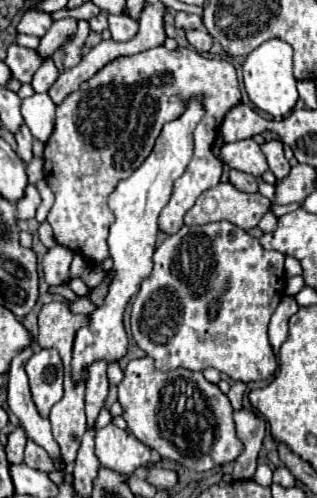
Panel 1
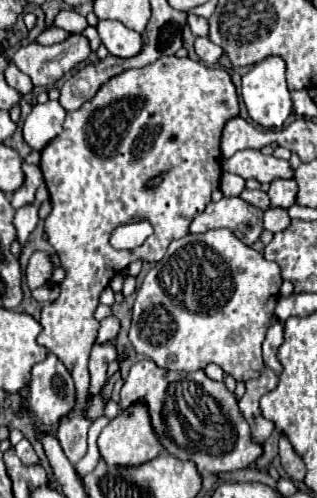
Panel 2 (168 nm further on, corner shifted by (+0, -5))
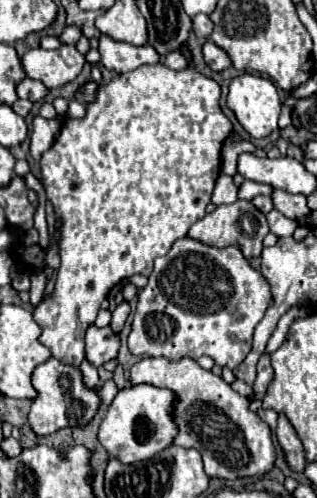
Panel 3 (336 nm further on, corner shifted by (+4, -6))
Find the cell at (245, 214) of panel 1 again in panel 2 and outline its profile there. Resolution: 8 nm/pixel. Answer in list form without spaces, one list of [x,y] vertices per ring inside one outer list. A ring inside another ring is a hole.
[[[223,196],[219,202],[209,202],[209,206],[193,218],[189,230],[191,234],[199,234],[213,228],[229,228],[241,242],[251,246],[263,230],[263,210],[237,196]]]

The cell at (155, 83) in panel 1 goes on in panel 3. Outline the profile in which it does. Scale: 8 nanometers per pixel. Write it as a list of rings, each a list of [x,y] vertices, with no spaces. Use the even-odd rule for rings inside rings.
[[[163,63],[157,65],[141,65],[135,71],[123,73],[119,77],[115,77],[111,83],[103,85],[103,89],[97,93],[97,101],[87,105],[87,115],[83,119],[65,119],[61,133],[57,137],[57,141],[53,143],[53,147],[49,151],[43,153],[41,157],[41,173],[43,173],[43,187],[47,193],[47,199],[53,203],[55,207],[55,217],[63,223],[61,225],[61,239],[59,239],[59,249],[61,249],[61,267],[57,269],[57,279],[55,279],[55,289],[53,295],[47,301],[41,301],[35,311],[33,317],[37,321],[37,325],[43,329],[39,341],[51,349],[51,355],[63,363],[69,365],[81,365],[81,361],[85,359],[85,329],[95,321],[103,299],[109,295],[109,291],[123,279],[141,273],[141,275],[151,275],[153,271],[153,261],[161,255],[167,255],[169,249],[173,247],[173,243],[181,237],[187,235],[189,227],[201,219],[205,215],[205,207],[211,201],[211,193],[213,193],[213,185],[221,173],[221,147],[223,143],[231,137],[233,133],[233,125],[231,121],[223,115],[221,107],[219,107],[219,97],[221,97],[221,89],[213,79],[203,77],[197,71],[185,69],[185,71],[173,71]]]

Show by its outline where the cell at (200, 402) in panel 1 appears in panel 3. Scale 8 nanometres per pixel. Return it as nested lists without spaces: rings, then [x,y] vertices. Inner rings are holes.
[[[165,357],[141,359],[131,369],[131,383],[149,383],[177,393],[175,411],[179,433],[175,445],[195,447],[203,455],[209,477],[233,481],[239,477],[267,475],[273,469],[277,457],[269,425],[249,409],[249,399],[235,393],[223,377],[199,367],[195,359],[179,359],[177,363]]]

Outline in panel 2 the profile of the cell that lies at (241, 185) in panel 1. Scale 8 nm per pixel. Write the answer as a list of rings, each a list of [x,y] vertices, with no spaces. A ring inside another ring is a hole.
[[[245,188],[245,190],[241,192],[241,198],[243,198],[245,202],[261,208],[261,210],[267,210],[267,208],[271,206],[269,196],[267,196],[263,190],[249,190],[249,188]]]

